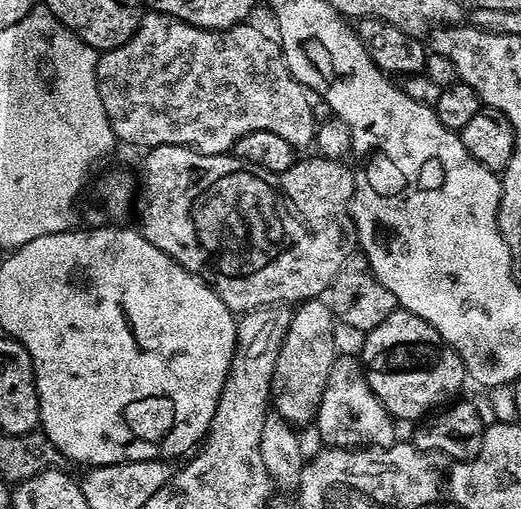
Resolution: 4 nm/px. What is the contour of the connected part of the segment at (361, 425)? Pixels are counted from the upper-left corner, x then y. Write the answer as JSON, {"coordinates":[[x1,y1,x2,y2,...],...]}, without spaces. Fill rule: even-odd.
{"coordinates":[[336,356,333,367,329,367,329,379,325,379,325,391,313,425,319,428,319,437,324,441,322,444,332,449,385,449,397,441,396,418,388,413,381,399,377,399,369,387,358,356]]}

